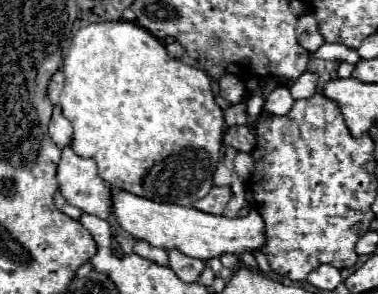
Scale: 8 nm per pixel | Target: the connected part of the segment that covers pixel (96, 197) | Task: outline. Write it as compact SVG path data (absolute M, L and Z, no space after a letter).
M70 146L62 148L56 178L68 204L80 208L84 214L108 218L112 188L98 176L92 158L80 158Z

